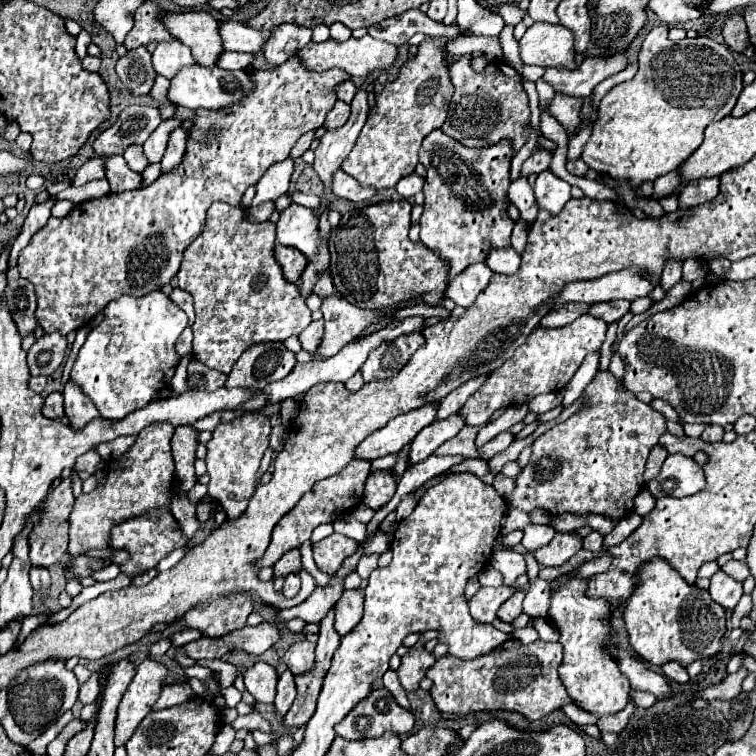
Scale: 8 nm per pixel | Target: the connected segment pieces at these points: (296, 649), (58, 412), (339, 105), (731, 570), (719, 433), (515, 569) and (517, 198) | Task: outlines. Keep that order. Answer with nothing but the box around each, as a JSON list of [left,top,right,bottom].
[[283,640,315,674],[41,392,63,418],[323,100,351,130],[721,560,751,582],[703,424,723,442],[491,550,527,586],[509,178,537,222]]

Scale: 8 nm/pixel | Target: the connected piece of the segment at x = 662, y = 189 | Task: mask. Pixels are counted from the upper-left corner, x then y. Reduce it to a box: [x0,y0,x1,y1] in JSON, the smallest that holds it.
[653,169,681,196]

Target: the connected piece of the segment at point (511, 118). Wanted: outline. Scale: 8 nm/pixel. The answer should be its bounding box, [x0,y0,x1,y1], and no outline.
[441,58,531,154]

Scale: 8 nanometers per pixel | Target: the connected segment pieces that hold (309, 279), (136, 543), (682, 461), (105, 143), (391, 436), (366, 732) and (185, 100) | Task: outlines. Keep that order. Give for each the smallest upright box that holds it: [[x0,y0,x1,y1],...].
[[277,204,329,298],[109,508,191,578],[647,454,705,498],[93,106,161,154],[357,406,435,460],[335,688,413,740],[167,64,251,110]]

